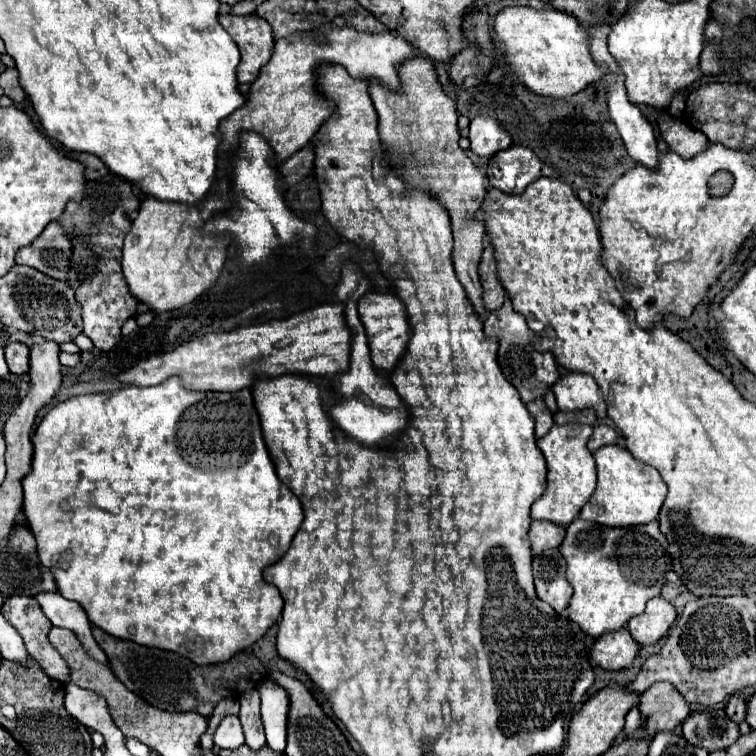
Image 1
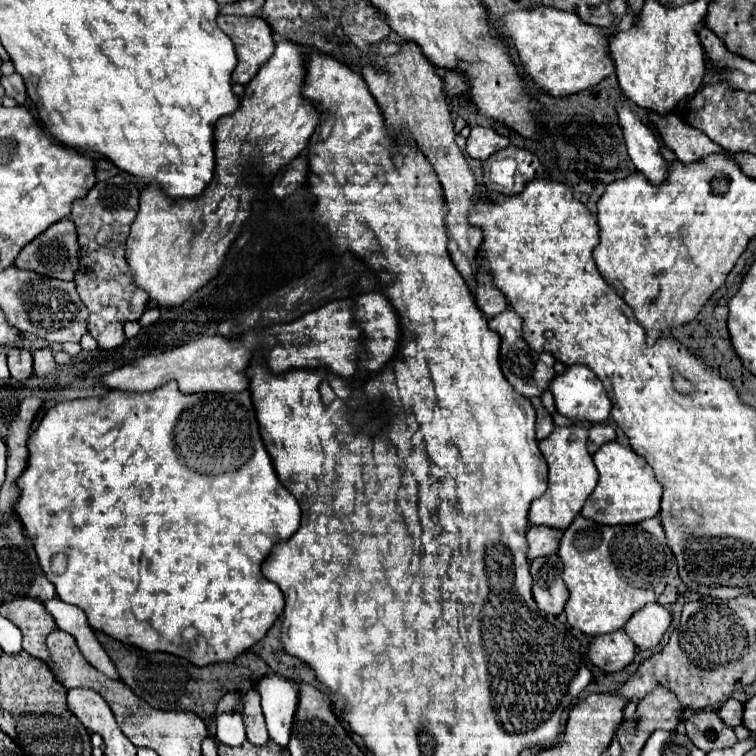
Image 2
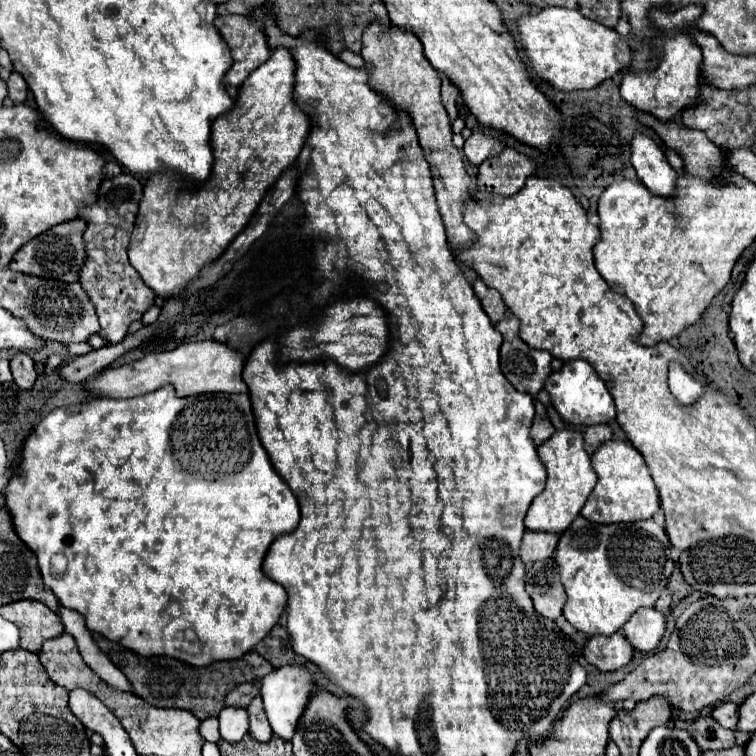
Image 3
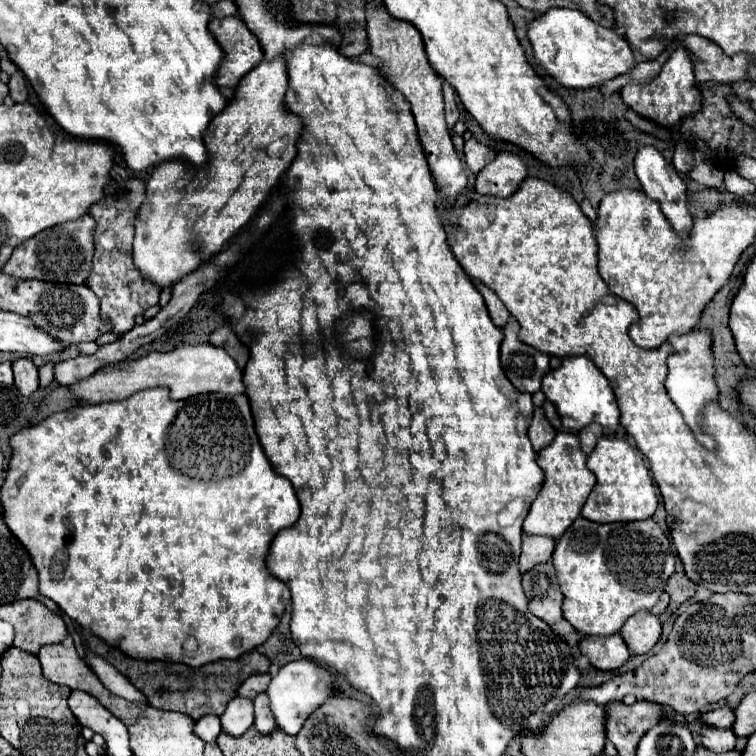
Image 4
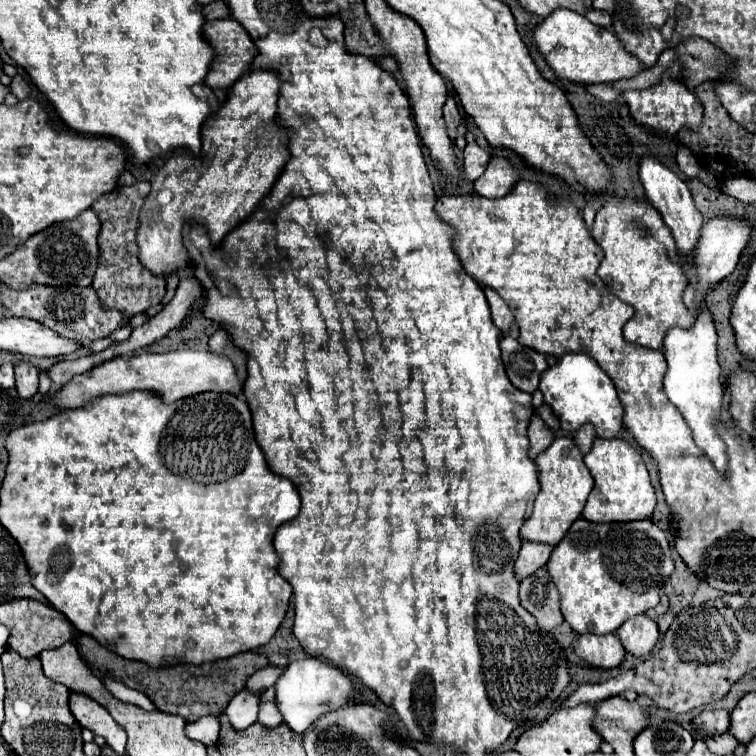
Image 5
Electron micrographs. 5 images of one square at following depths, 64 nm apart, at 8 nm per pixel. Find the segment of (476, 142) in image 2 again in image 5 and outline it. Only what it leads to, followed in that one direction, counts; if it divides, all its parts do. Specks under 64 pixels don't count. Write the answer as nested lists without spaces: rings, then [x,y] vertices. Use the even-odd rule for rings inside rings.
[[[476,142],[466,144],[464,148],[464,160],[462,160],[462,170],[466,176],[466,182],[474,182],[482,176],[482,172],[486,170],[490,156],[486,150],[482,150]]]

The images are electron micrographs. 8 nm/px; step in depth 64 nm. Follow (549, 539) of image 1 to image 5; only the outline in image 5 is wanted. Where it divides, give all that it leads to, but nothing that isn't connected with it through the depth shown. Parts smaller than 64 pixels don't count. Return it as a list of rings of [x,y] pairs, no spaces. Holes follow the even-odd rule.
[[[522,542],[520,554],[514,562],[514,576],[518,580],[524,580],[532,576],[538,568],[546,566],[548,558],[552,554],[552,548],[548,544],[536,544],[536,542]]]

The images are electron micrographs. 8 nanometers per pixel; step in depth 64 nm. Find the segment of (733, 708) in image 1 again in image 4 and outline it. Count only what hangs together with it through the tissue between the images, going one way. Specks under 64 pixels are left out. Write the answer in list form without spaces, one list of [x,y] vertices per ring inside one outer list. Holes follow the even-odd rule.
[[[728,706],[710,710],[710,712],[706,712],[700,718],[700,722],[708,724],[708,726],[714,726],[714,728],[732,728],[732,724],[734,724],[734,710],[728,708]]]

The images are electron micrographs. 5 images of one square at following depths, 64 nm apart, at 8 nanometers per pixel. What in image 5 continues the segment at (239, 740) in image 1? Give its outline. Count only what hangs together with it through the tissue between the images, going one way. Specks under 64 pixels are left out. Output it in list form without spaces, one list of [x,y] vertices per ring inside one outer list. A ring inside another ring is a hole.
[[[244,688],[230,700],[224,714],[230,718],[230,724],[236,730],[244,730],[258,720],[258,706],[260,706],[260,694],[248,692],[248,688]]]

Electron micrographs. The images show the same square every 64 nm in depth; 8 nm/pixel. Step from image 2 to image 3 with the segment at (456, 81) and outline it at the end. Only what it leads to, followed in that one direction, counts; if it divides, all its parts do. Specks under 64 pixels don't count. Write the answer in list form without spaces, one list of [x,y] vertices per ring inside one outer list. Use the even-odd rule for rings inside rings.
[[[444,76],[442,78],[442,102],[444,102],[444,106],[446,106],[446,110],[448,110],[448,118],[454,122],[456,120],[456,116],[458,116],[458,110],[456,110],[456,98],[458,98],[458,88]]]

